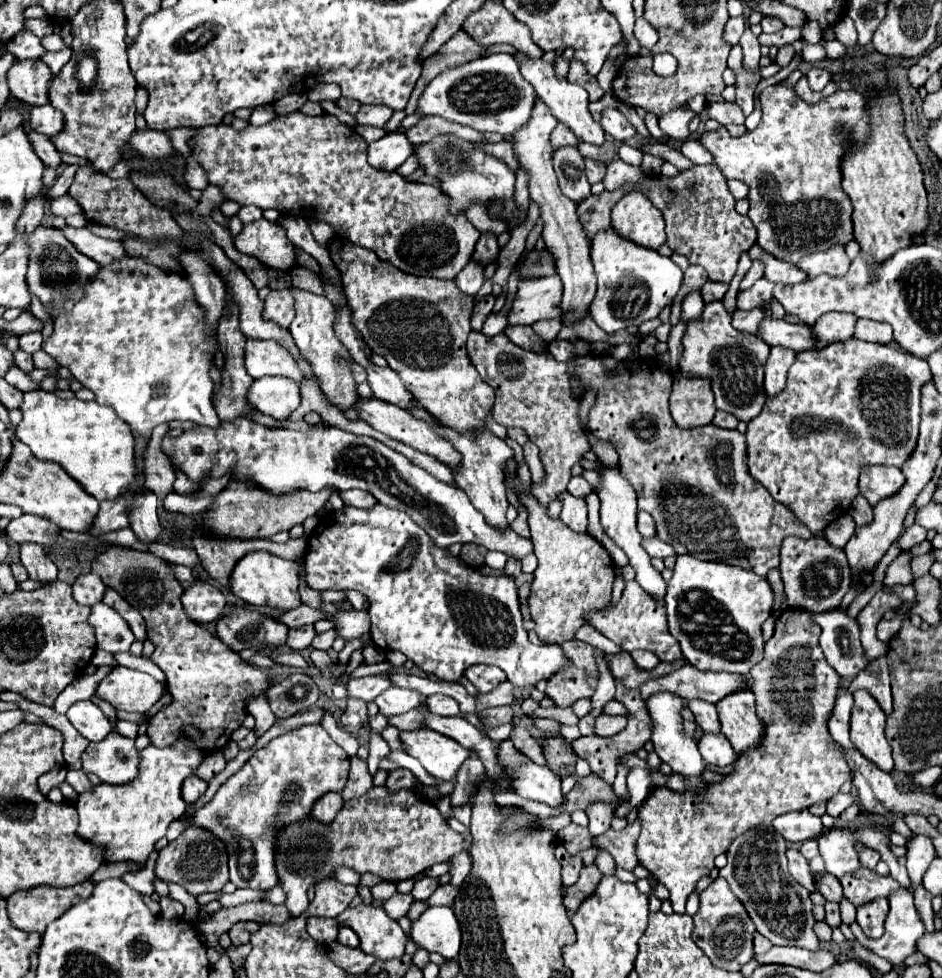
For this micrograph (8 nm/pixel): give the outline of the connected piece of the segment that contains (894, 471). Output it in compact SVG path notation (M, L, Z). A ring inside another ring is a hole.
M874 465L862 471L860 475L860 493L874 507L878 501L892 497L904 485L904 473L898 467Z

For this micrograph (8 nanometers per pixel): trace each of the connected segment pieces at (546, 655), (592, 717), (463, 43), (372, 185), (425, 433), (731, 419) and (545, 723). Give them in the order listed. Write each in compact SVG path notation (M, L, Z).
M376 503L374 507L370 509L356 509L356 507L342 507L338 511L332 511L330 513L330 521L326 527L322 527L316 535L316 529L314 533L308 537L308 549L306 549L306 555L304 555L304 571L306 571L306 585L310 589L316 589L316 591L326 591L326 589L332 589L332 591L348 591L348 589L354 589L354 591L360 591L362 595L368 597L370 601L370 609L368 609L368 615L372 619L372 641L376 647L380 647L382 651L390 649L390 651L402 651L408 659L412 659L422 671L426 673L434 673L436 677L444 679L444 681L458 681L464 673L466 667L470 665L476 665L476 663L484 663L484 665L496 665L500 667L506 675L508 675L508 681L516 687L534 687L538 681L546 681L550 675L554 675L560 667L568 665L570 661L566 661L562 649L558 645L548 645L548 647L538 647L538 645L532 645L528 641L528 633L526 629L522 627L522 613L520 613L520 603L518 603L518 587L512 579L500 575L500 577L494 577L494 575L482 575L478 569L474 567L466 567L464 563L460 563L458 557L452 557L448 553L448 549L438 549L434 547L434 541L430 541L430 535L420 527L416 525L404 511L396 511L396 509L390 509L382 503Z
M592 711L590 715L586 715L586 717L582 717L580 719L580 723L578 723L578 727L580 727L580 733L582 735L592 735L594 733L594 721L596 721L596 717L602 713L601 711Z
M458 31L450 41L446 41L442 45L442 49L428 57L422 65L422 77L418 79L418 85L414 87L414 93L406 105L406 113L412 115L416 105L418 105L418 97L422 93L422 89L426 89L426 85L438 75L442 73L442 69L450 69L454 65L464 65L466 61L474 61L478 57L486 57L490 53L510 53L510 55L516 55L516 49L512 45L490 45L490 47L484 47L484 45L478 45L466 31Z
M300 111L286 117L274 117L270 123L254 127L248 125L236 131L228 125L212 125L198 129L194 135L196 149L192 157L208 171L212 185L240 203L256 205L260 209L276 209L280 215L294 215L304 219L320 219L332 225L336 235L372 249L382 261L392 263L404 273L434 279L454 279L470 261L480 231L466 219L466 215L452 217L448 213L448 199L440 189L406 181L396 171L378 171L366 161L366 141L352 129L342 125L334 115L308 117Z
M372 397L372 399L368 399L368 401L366 401L366 399L358 399L356 407L360 409L360 419L364 419L364 421L366 421L368 425L372 425L376 431L382 431L384 435L388 435L388 437L392 437L392 439L398 439L398 441L402 441L402 443L406 443L406 445L410 445L410 447L422 451L422 453L428 453L428 455L440 459L440 461L446 463L450 469L456 469L456 467L460 465L460 459L462 459L460 453L450 445L450 441L446 441L442 435L438 435L438 433L432 429L432 425L430 425L428 421L418 419L418 417L410 415L410 413L404 411L404 409L398 409L396 405L388 405L388 403L384 403L384 401L378 401L376 397Z
M716 411L716 415L714 415L714 421L712 421L712 423L714 423L714 425L718 425L718 427L722 427L722 429L736 429L738 419L736 419L732 413Z
M532 719L532 723L534 723L540 731L548 733L548 735L556 735L558 729L560 729L560 723L558 723L558 721L552 721L552 719Z

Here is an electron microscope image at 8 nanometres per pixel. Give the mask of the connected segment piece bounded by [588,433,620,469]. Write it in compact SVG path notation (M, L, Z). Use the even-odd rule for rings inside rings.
M588 433L591 450L607 466L619 469L619 455L615 448L609 442L597 439Z

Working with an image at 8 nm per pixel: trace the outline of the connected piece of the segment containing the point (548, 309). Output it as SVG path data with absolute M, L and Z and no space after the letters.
M558 275L520 279L514 295L508 325L532 325L542 319L562 319L562 281Z

